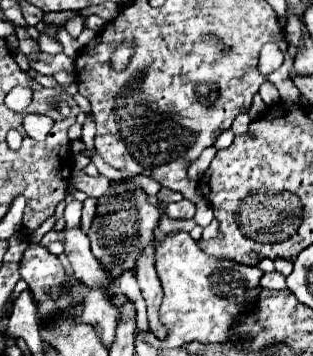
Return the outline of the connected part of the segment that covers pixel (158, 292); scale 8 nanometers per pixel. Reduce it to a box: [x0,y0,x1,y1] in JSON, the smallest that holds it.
[139,243,167,339]

